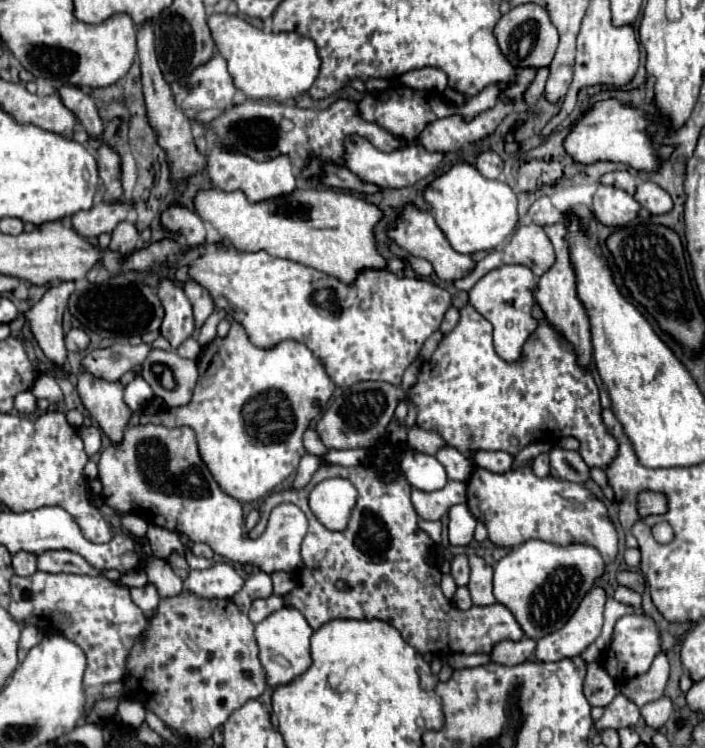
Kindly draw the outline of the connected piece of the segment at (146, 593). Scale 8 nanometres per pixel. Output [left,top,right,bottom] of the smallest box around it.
[131,582,159,618]

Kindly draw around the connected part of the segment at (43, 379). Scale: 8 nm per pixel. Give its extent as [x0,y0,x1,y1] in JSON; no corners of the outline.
[33,374,63,402]

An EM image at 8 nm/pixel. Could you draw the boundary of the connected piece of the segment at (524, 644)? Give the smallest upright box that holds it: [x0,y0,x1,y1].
[491,638,535,666]

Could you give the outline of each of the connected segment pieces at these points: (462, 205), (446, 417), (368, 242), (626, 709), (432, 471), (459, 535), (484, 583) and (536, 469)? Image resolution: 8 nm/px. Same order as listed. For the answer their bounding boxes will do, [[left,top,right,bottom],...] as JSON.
[[425,164,519,254],[409,304,619,468],[193,188,387,282],[595,694,641,732],[399,450,447,492],[448,504,477,546],[469,556,495,606],[531,454,549,478]]

